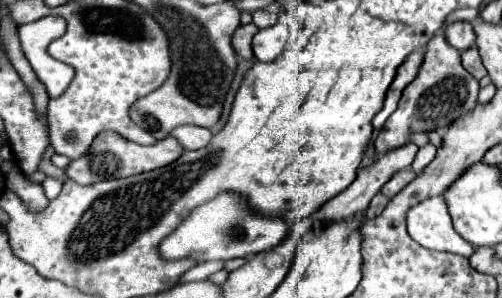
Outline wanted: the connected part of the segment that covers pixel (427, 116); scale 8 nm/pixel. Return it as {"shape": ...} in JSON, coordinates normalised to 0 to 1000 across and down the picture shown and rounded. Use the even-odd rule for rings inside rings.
{"shape":[[[904,74],[888,87],[884,114],[869,114],[861,141],[853,141],[853,174],[845,215],[837,221],[833,255],[805,295],[805,322],[797,329],[793,369],[769,403],[765,430],[757,436],[753,463],[745,470],[749,517],[769,517],[785,497],[797,497],[817,477],[817,456],[829,443],[861,443],[884,416],[900,416],[904,403],[936,383],[952,349],[952,302],[956,282],[940,248],[932,248],[916,208],[916,168],[932,168],[948,154],[948,114],[940,81],[932,74]]]}

